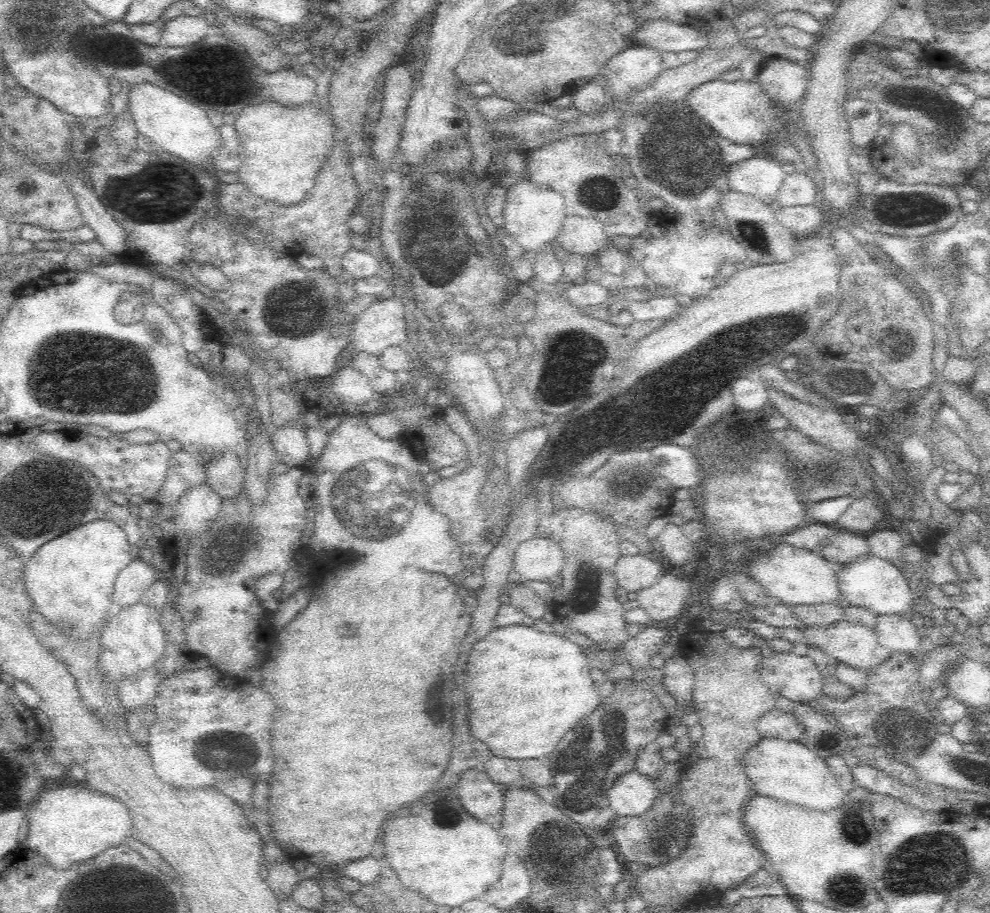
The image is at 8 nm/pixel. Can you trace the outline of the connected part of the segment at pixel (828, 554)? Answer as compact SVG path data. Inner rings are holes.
M852 532L833 534L823 542L820 551L826 560L839 565L845 565L870 553L867 540L864 540L862 536L852 534Z

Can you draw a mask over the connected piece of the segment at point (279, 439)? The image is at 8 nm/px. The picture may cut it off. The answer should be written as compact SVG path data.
M285 423L284 428L275 428L271 442L281 456L280 469L302 466L310 455L306 434L298 426Z

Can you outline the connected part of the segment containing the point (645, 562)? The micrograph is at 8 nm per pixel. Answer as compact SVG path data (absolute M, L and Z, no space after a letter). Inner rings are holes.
M647 547L634 556L622 556L614 570L618 586L622 586L624 592L636 593L654 585L665 573L660 560L647 555Z

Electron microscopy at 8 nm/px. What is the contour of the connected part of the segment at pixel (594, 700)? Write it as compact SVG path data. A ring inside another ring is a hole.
M516 623L492 630L486 638L474 644L466 664L466 680L470 688L468 722L472 736L482 740L493 756L509 759L544 761L564 734L580 720L592 714L600 704L600 694L590 676L587 654L580 646L558 634L544 634L530 626Z

